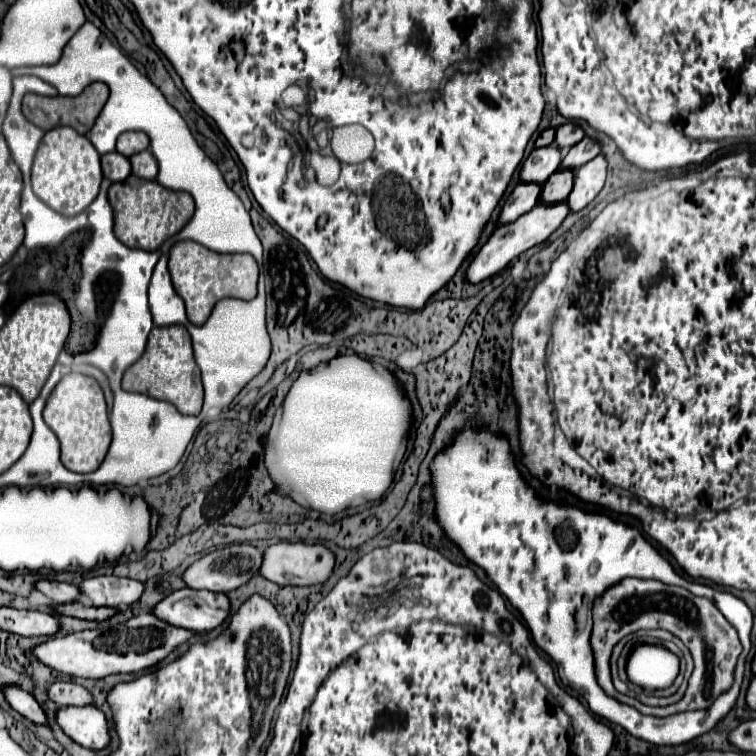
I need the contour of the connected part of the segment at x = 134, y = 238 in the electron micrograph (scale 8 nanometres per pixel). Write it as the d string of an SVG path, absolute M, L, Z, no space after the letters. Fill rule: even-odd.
M129 176L125 182L109 188L109 202L115 210L115 234L129 248L157 250L167 238L177 234L193 216L195 202L187 192L163 188L155 180L141 180Z

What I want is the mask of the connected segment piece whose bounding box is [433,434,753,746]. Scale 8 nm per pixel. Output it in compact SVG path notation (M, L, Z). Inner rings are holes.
M459 434L455 442L445 450L445 454L439 454L437 460L433 460L433 490L435 490L435 500L437 500L437 518L447 536L459 544L463 554L481 566L487 576L493 580L493 584L499 588L499 592L519 610L523 612L523 618L529 626L529 632L533 636L533 642L551 656L551 660L557 664L557 674L565 686L571 690L579 692L585 700L587 706L593 714L599 718L605 718L611 724L619 724L625 728L631 736L641 738L645 742L657 744L657 746L679 746L685 742L695 740L697 736L711 732L719 720L723 720L729 710L735 706L745 666L743 660L737 664L735 670L735 686L729 690L729 694L723 694L717 698L717 702L709 710L699 710L699 712L685 712L685 714L675 714L667 718L655 718L655 716L645 716L637 712L635 708L617 702L615 698L607 696L601 686L597 684L595 678L595 664L593 664L593 650L591 650L591 628L593 628L593 614L591 614L591 626L589 626L589 604L593 608L593 602L605 594L611 586L619 584L625 578L641 578L641 580L659 580L663 584L673 584L689 590L695 596L709 598L721 614L733 624L733 628L739 632L741 642L745 644L745 654L751 648L751 628L753 628L753 614L747 608L747 604L729 594L729 592L719 592L711 586L705 584L695 584L683 576L679 576L671 564L643 538L642 531L637 525L621 524L613 522L609 516L599 514L599 512L585 512L575 506L565 506L557 502L545 502L535 496L533 488L521 478L519 470L515 468L515 458L509 450L507 438L481 438L481 434ZM557 526L569 526L577 534L577 548L573 550L561 550L557 544L555 530Z

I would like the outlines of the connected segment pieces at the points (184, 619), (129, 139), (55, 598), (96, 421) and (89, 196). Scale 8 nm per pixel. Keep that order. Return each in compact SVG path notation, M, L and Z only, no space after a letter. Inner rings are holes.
M183 588L161 600L153 614L165 622L195 632L215 630L229 616L231 602L223 592Z
M123 132L117 140L117 152L123 156L133 156L149 148L149 136L145 132Z
M41 580L37 582L37 590L43 592L53 604L63 606L69 602L75 602L81 594L79 586L75 584L67 584L67 582L49 582L49 580Z
M67 374L49 396L43 410L45 424L61 442L61 462L71 472L93 472L103 462L111 444L111 424L101 386L85 374Z
M57 126L45 132L33 162L33 174L31 174L33 192L49 208L53 208L63 216L81 214L99 194L99 186L103 180L99 158L101 156L93 148L93 144L69 126Z

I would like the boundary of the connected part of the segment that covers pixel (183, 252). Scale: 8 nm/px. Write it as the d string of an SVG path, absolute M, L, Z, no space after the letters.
M183 240L177 242L169 252L169 272L171 272L173 288L183 298L187 308L187 318L193 324L203 324L209 318L213 306L221 298L253 300L257 296L259 268L251 254L217 254L197 242Z

